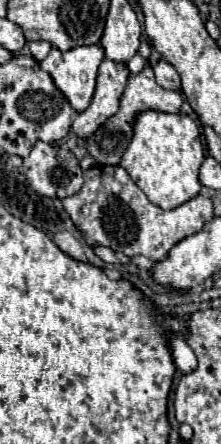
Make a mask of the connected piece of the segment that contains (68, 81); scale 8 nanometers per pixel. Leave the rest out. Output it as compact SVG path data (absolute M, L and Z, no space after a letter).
M100 44L78 46L70 52L52 48L40 66L52 76L56 88L68 98L76 112L88 108L94 96L96 72L104 60L104 48Z

